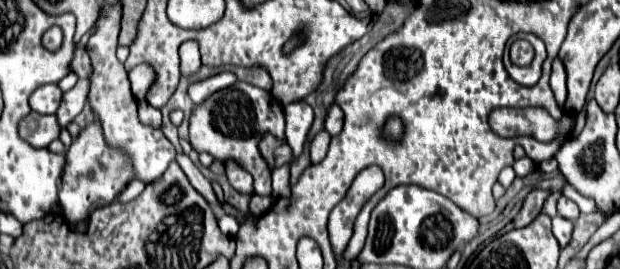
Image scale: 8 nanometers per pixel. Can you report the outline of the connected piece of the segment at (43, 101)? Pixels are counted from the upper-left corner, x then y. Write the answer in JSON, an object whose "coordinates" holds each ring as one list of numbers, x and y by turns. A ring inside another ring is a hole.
{"coordinates":[[44,85,44,87,38,87,32,97,30,97,30,107,32,111,36,113,42,113,42,115,50,115,58,109,60,105,60,99,62,99,62,91,58,85]]}

